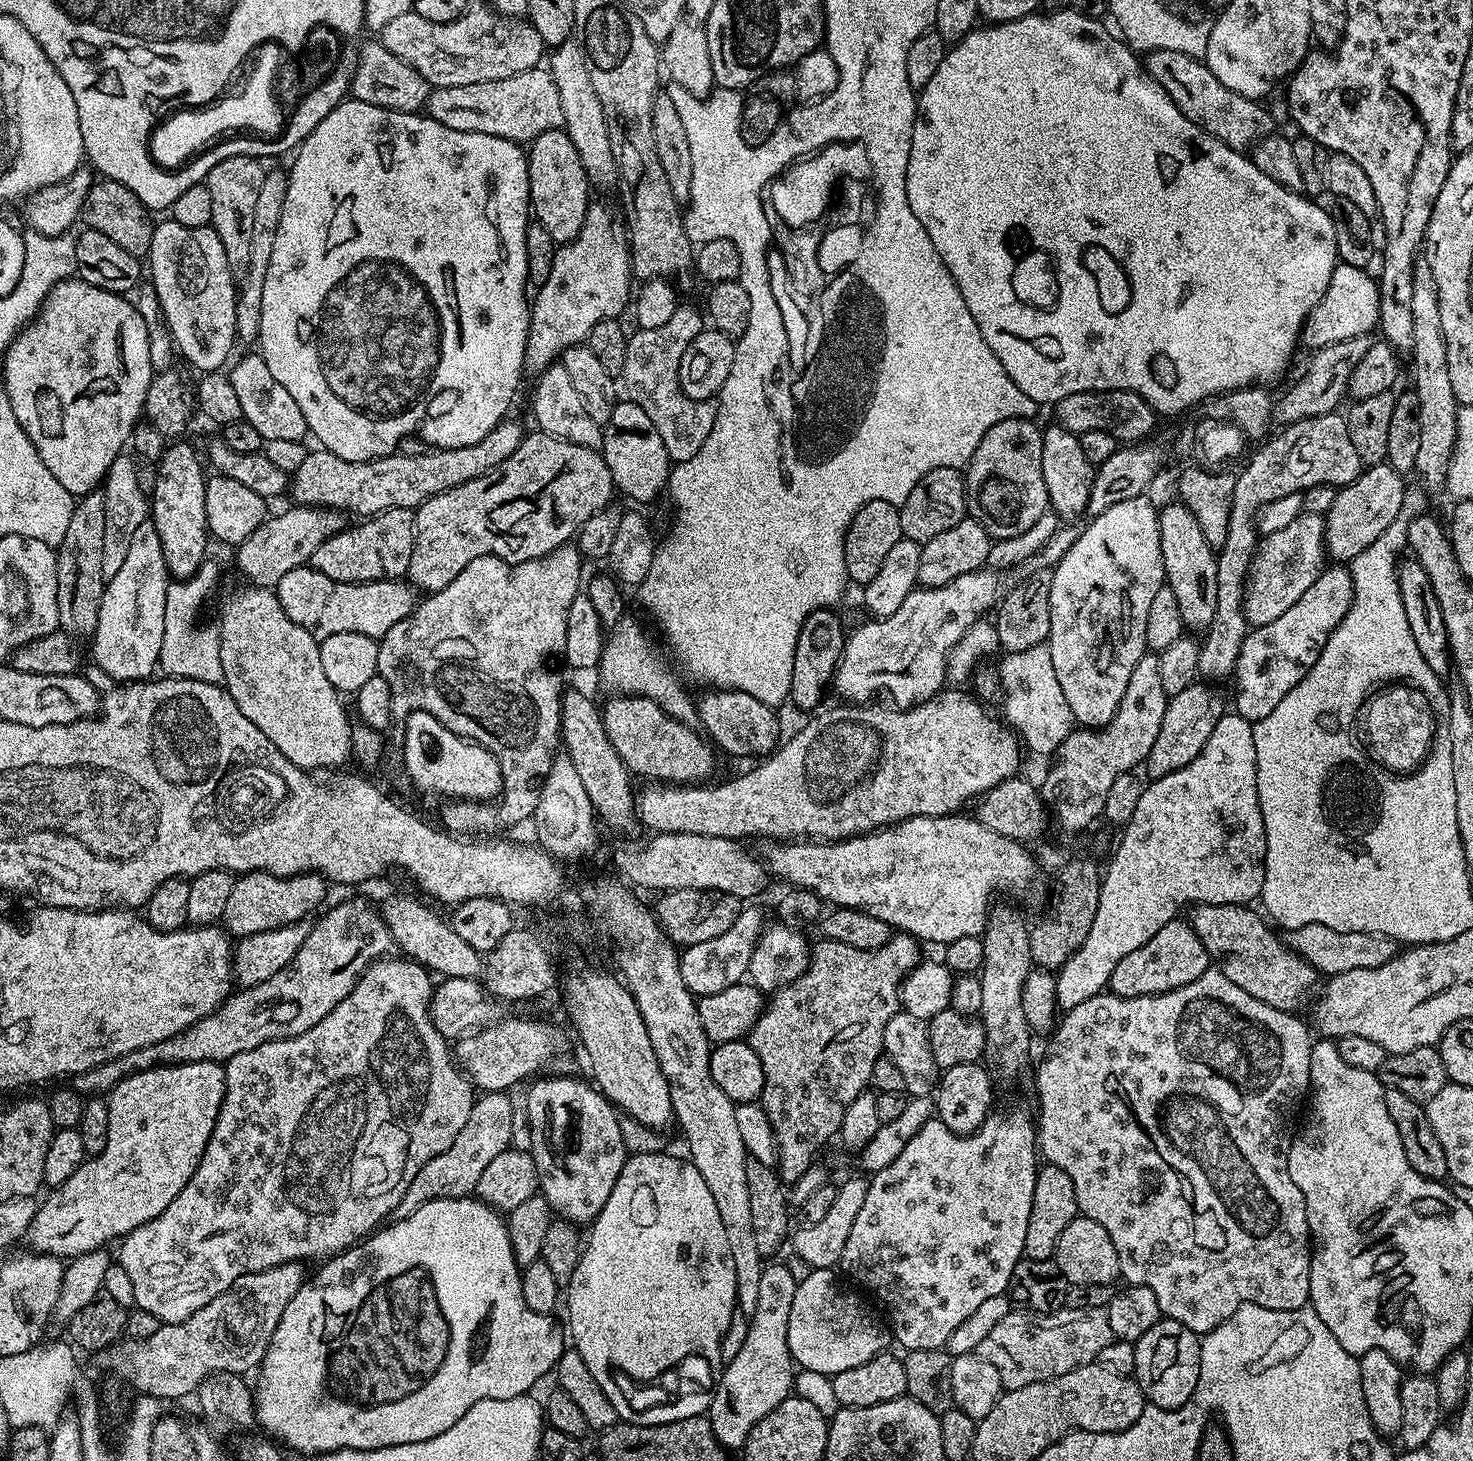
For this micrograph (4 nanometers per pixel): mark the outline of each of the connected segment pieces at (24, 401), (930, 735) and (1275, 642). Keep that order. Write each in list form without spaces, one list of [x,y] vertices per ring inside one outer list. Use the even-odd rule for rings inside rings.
[[[79,278],[59,281],[45,298],[44,307],[38,313],[38,322],[27,325],[3,353],[3,356],[5,355],[4,388],[8,391],[5,392],[6,398],[18,418],[22,430],[26,430],[30,442],[34,442],[42,462],[46,462],[46,470],[50,470],[50,474],[54,474],[54,478],[58,478],[58,482],[62,482],[62,486],[76,498],[87,496],[89,492],[99,489],[102,481],[108,475],[111,464],[125,451],[126,445],[132,439],[132,431],[137,424],[141,423],[146,394],[150,390],[150,382],[154,375],[148,327],[135,303],[128,299],[127,295],[104,290],[98,286],[90,286],[85,280]]]
[[[941,690],[936,693],[935,696],[931,696],[929,700],[924,700],[921,704],[913,704],[910,709],[901,710],[899,707],[896,708],[856,708],[855,703],[852,702],[844,702],[841,703],[841,708],[832,708],[829,712],[821,711],[819,714],[821,716],[816,716],[812,721],[809,722],[805,728],[800,728],[796,733],[793,734],[792,737],[785,739],[783,743],[777,747],[776,751],[771,753],[767,758],[761,759],[759,761],[760,764],[757,768],[752,768],[749,772],[744,772],[741,776],[736,776],[733,780],[728,780],[725,784],[716,784],[713,788],[704,788],[708,786],[652,786],[656,788],[648,788],[644,793],[640,792],[638,799],[635,801],[635,810],[636,815],[639,816],[639,823],[649,828],[649,833],[659,834],[661,832],[685,832],[686,834],[702,834],[703,836],[717,836],[718,838],[726,838],[727,840],[739,840],[743,841],[745,839],[744,836],[773,836],[771,839],[776,842],[788,842],[793,838],[807,838],[812,842],[831,842],[834,840],[849,840],[851,836],[862,836],[865,832],[875,832],[881,828],[887,828],[894,824],[900,824],[903,820],[909,820],[910,818],[914,818],[915,816],[950,816],[961,811],[960,808],[963,806],[967,800],[975,801],[977,798],[984,795],[985,792],[989,792],[991,788],[994,786],[998,786],[1004,780],[1011,780],[1013,777],[1017,775],[1016,772],[1020,768],[1020,752],[1022,753],[1022,744],[1018,739],[1015,731],[1011,727],[999,724],[998,721],[995,720],[994,717],[991,716],[990,713],[987,712],[986,709],[983,708],[981,701],[977,699],[975,695],[969,694],[970,696],[963,696],[960,692],[948,692],[949,690]]]
[[[1328,566],[1316,577],[1314,586],[1286,610],[1274,622],[1266,622],[1266,626],[1252,628],[1248,637],[1242,642],[1242,650],[1238,654],[1234,681],[1236,680],[1236,708],[1239,715],[1249,722],[1266,718],[1298,682],[1318,662],[1320,651],[1316,648],[1306,648],[1306,632],[1308,632],[1308,616],[1310,608],[1316,602],[1352,602],[1352,573],[1344,566]]]

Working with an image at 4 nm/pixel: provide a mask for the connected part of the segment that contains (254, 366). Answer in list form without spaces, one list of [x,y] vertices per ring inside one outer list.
[[[259,354],[244,356],[236,365],[234,364],[231,365],[233,368],[230,368],[227,375],[238,394],[244,419],[250,422],[250,426],[257,428],[258,434],[262,434],[266,442],[274,438],[304,440],[309,435],[306,418],[298,402],[294,402],[294,397],[287,392],[286,386],[282,386],[282,382],[278,382],[278,378],[270,374],[264,357]]]

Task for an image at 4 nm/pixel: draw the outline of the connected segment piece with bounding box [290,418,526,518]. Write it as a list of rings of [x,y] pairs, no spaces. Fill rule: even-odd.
[[[513,418],[500,421],[482,442],[474,442],[474,446],[461,448],[436,448],[416,452],[413,456],[380,456],[377,460],[366,462],[346,462],[346,458],[338,458],[338,454],[323,450],[309,451],[306,462],[298,466],[298,470],[290,480],[290,496],[300,506],[319,506],[345,510],[349,508],[357,512],[360,518],[371,518],[392,508],[411,508],[413,510],[425,504],[430,498],[442,494],[446,490],[454,490],[454,486],[462,486],[462,482],[470,482],[474,478],[482,478],[490,470],[494,470],[523,442],[526,429]]]

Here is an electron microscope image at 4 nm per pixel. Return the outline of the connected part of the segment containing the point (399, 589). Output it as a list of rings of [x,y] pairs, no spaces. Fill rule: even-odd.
[[[311,566],[295,568],[275,584],[274,591],[282,610],[302,630],[306,630],[317,642],[334,634],[364,632],[367,636],[379,638],[412,613],[418,603],[418,596],[407,583],[400,580],[371,580],[368,584],[347,584],[341,580],[326,578]]]

